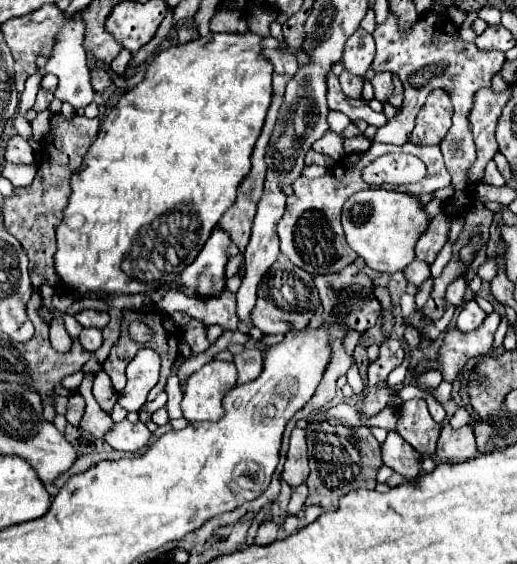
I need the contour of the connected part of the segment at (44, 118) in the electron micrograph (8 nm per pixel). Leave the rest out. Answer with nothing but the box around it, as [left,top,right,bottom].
[31,110,50,141]

